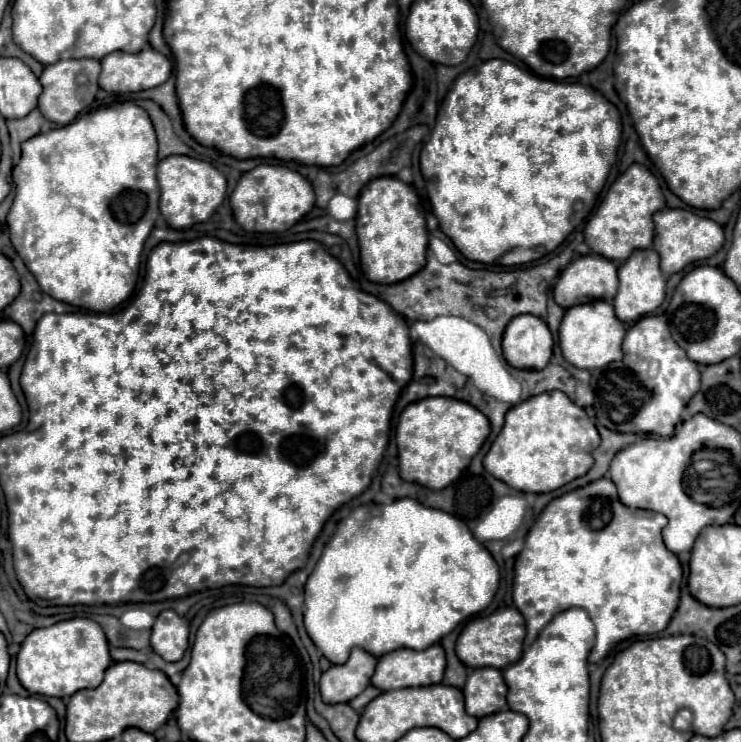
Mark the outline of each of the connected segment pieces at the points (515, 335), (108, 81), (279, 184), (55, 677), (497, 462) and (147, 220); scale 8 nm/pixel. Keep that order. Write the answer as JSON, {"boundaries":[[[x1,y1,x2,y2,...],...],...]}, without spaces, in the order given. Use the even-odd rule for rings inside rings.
{"boundaries":[[[520,314,504,330,504,358,514,368,542,370,552,356,554,338,548,324,532,314]],[[148,46,138,54,114,52,102,58,98,84,106,92,126,94,160,86,170,78,170,74,172,62]],[[260,164,238,180,230,194,230,206,236,222,248,232,284,232,312,210,314,190,302,174,286,166]],[[90,618,62,620,46,628,32,630,16,658,16,672,22,686,32,694,68,698,78,690,94,688,102,682,106,668,110,666,108,640,100,628]],[[552,390,532,396,506,412,506,422,490,446,484,468,494,478,520,492,552,492,584,476,594,464,592,452,600,446,600,434,586,410,576,406,564,392]],[[132,101,84,112,68,126,22,142,22,158,12,172,16,198,8,212,8,230,18,256,48,296,92,312,114,310,130,298,138,280,144,242,152,232,154,216,158,216,156,164,154,126,146,110]]]}

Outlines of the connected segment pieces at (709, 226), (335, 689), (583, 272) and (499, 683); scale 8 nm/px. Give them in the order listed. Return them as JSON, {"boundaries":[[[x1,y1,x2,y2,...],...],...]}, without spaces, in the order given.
{"boundaries":[[[664,208,658,214,654,214,656,234,654,234,654,250,660,254,662,272,666,276,684,270,692,262,700,262,712,254,716,254,724,246,724,230,718,222,710,218,696,216,690,210,682,208]],[[352,648,344,664,330,666,320,678,320,696,326,704,350,702,370,684,376,668,376,656,362,648]],[[588,254,576,258,562,270,554,286,554,300,568,310,570,306,590,300,612,302,616,290,616,264,604,256]],[[498,668,472,670,462,692,466,696,466,712,474,714,476,718,508,708,506,704,508,686]]]}

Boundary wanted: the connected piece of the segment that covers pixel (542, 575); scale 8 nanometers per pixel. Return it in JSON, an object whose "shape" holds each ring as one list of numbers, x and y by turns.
{"shape":[[600,478,600,480,594,480,582,488,576,488,572,492,566,492,558,498,554,498,544,510,542,514,538,516,536,524,532,526,532,530,528,532,526,540,524,540,524,548,522,552,516,556,516,566,514,566,514,606,520,610,520,614,524,616,526,620,526,638,524,638,524,644,528,646,530,642,534,642,534,638,538,636,538,632,542,630,542,626,546,626,560,610,564,608,582,608,590,614,594,626,596,626,596,642,594,642,594,648,588,656,590,662,598,662,602,660,610,648,614,644,618,644,620,640,626,640,628,636,644,636,644,634,656,634,656,632,662,632,676,606,678,606,678,600,680,600,680,582,682,582,682,566,680,566,680,560,674,552,670,552,666,546,664,546,664,540,662,540,662,530,664,526,668,524,668,518,664,514,658,514,654,510,638,510,638,508,628,508,624,506,620,500,618,500,618,492,616,492,616,486,610,478]]}

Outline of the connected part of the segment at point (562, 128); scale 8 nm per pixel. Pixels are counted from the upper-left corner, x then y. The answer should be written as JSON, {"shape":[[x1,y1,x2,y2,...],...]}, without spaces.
{"shape":[[500,58,484,62,476,72,466,72,458,76,450,92,446,94,442,108,438,110,436,126,432,130,428,144,424,144,420,152,420,168,426,180,426,192,428,192,432,210,440,222,442,232,454,242,458,252,462,252,468,260,474,260,474,262,520,266,520,264,534,262,550,254,588,216,588,212,592,212,596,198,602,192,611,168,618,167,617,150,620,145,620,130,622,126,620,126,618,108,590,86,582,86,576,82,558,82,558,80,538,78,536,74,530,74,528,70,512,62,500,60]]}

